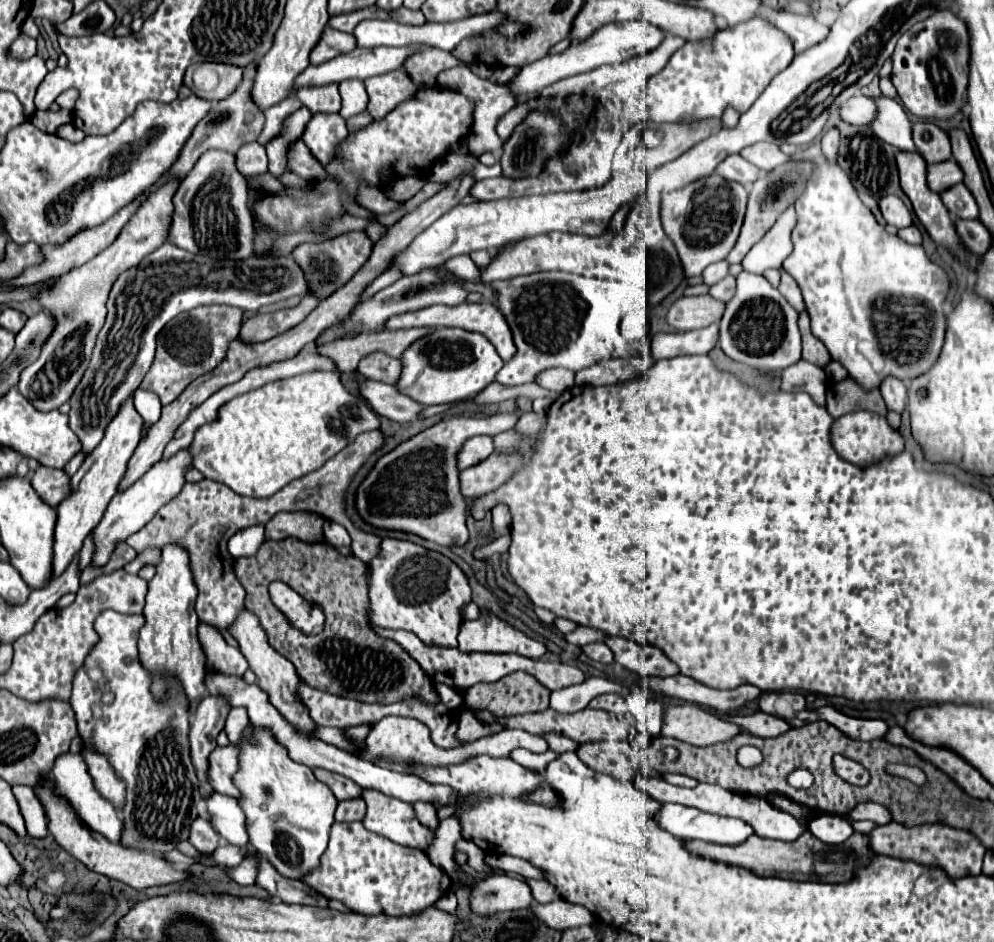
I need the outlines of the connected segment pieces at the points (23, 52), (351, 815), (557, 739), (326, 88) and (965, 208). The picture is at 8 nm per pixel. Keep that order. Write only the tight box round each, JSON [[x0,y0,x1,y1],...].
[[10,35,36,59],[336,797,366,821],[544,735,578,753],[294,83,340,113],[940,183,978,219]]

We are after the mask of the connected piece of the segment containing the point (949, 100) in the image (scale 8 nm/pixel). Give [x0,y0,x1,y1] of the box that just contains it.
[892,11,968,117]

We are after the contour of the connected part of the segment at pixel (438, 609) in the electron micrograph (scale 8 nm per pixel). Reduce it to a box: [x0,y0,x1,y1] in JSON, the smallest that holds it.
[368,537,472,645]

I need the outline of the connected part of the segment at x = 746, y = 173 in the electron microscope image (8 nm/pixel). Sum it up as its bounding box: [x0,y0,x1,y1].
[716,155,758,187]

